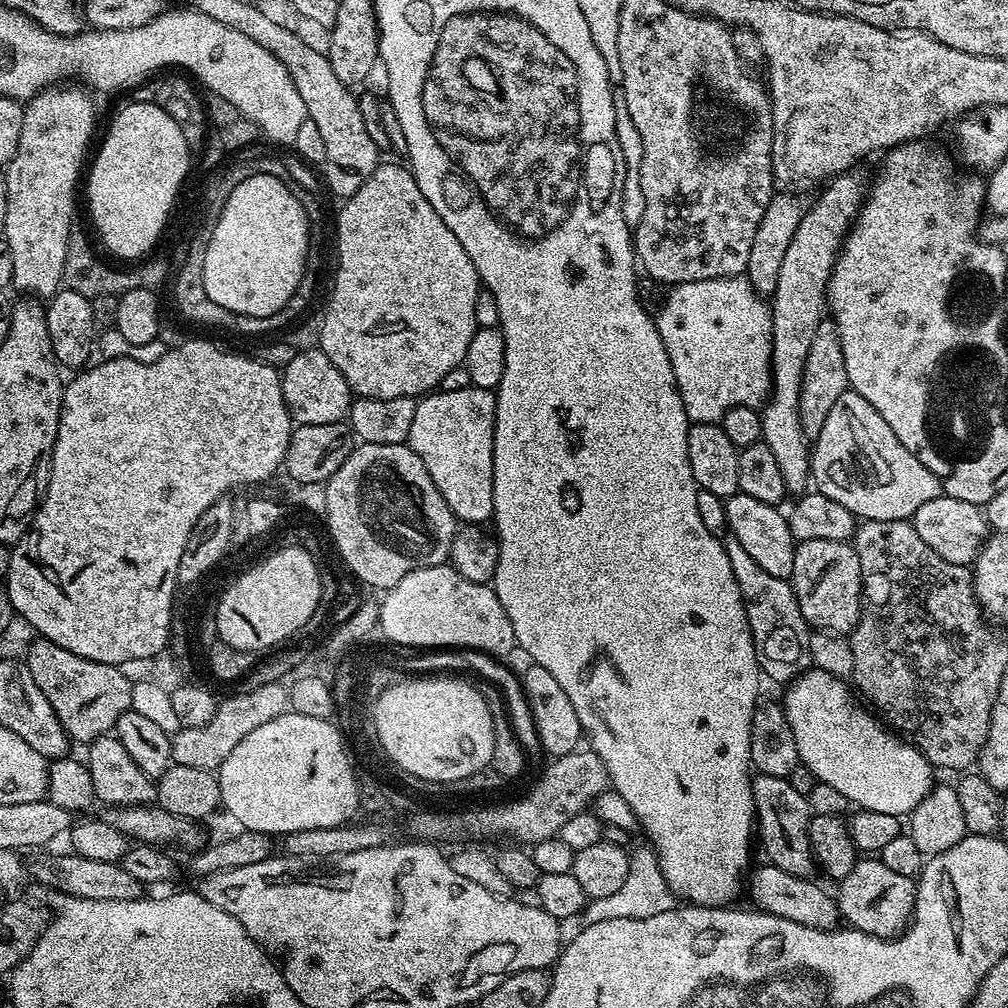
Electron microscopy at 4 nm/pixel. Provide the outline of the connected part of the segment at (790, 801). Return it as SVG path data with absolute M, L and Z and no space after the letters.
M753 775L752 801L756 807L755 831L758 833L758 844L764 847L767 863L786 870L786 874L811 877L814 872L814 857L808 837L810 809L808 797L798 794L794 786L783 776Z

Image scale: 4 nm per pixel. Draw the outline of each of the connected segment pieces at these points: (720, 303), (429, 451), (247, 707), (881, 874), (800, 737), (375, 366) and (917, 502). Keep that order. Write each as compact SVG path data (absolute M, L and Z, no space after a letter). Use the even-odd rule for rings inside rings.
M723 276L713 280L703 280L702 282L677 284L669 292L672 293L665 298L660 313L655 313L654 319L658 334L666 346L666 354L670 358L670 366L674 370L676 388L680 392L689 421L697 424L715 424L723 421L726 410L730 410L734 406L759 409L767 401L772 391L772 314L769 305L765 301L764 304L760 301L763 300L761 293L755 292L747 279L740 276Z
M470 387L449 392L433 391L414 410L407 445L422 458L426 474L446 498L446 506L457 521L468 526L484 526L494 516L494 434L496 394L490 388Z
M267 684L266 686L254 686L254 690L245 692L233 691L233 696L221 699L216 706L216 712L205 725L180 727L171 737L172 757L171 763L182 766L198 766L198 770L216 772L230 758L234 746L246 738L258 726L265 722L274 722L283 712L289 711L288 684Z
M879 858L857 859L854 870L839 881L834 895L840 907L841 917L859 932L890 940L899 936L908 927L912 911L916 909L917 881L906 874L897 874L889 870Z
M812 666L802 671L783 690L784 713L790 722L790 730L794 730L794 742L798 742L800 762L816 775L819 783L834 786L834 790L846 794L848 801L857 809L882 810L882 814L894 814L901 818L907 817L914 810L914 806L918 806L918 802L926 798L926 794L934 786L934 769L931 762L916 749L915 744L889 731L857 699L853 689L841 677L831 676L829 672Z
M381 163L366 178L364 185L358 189L353 196L347 197L343 201L344 209L340 212L340 217L336 220L336 256L340 261L336 264L336 281L332 284L332 297L328 300L328 309L324 312L324 321L320 324L320 341L318 347L320 351L326 354L326 358L330 358L330 362L334 362L334 366L338 366L338 370L342 374L342 378L346 378L349 388L357 397L369 396L370 398L402 398L410 396L413 398L423 397L425 394L431 393L433 390L439 389L442 378L446 378L446 374L450 374L450 370L461 367L466 358L466 346L470 346L470 338L476 332L476 319L474 318L474 302L478 298L478 294L482 291L480 283L480 275L476 272L474 262L470 262L470 254L466 254L466 250L462 250L462 242L458 242L458 238L454 238L454 230L450 230L446 226L446 222L442 222L442 218L438 218L438 214L434 210L434 206L430 206L430 202L426 202L426 198L422 194L422 190L418 190L418 182L412 177L411 171L407 167L399 168L396 164Z
M851 390L826 414L826 426L810 448L810 476L818 491L846 506L861 521L908 520L926 502L941 495L941 477L934 475L886 426L886 418Z

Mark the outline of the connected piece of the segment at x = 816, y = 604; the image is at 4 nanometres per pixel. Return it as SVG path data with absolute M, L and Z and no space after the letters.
M823 538L797 543L790 583L802 618L808 626L837 634L851 633L856 627L862 611L864 583L862 566L851 543L826 541Z

